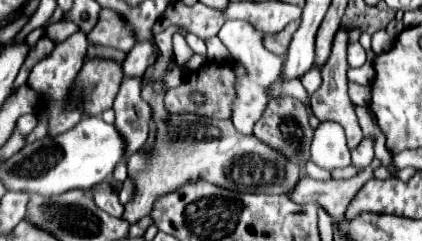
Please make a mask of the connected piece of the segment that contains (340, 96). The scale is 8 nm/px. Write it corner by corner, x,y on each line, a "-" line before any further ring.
340,29
334,37
334,43
332,43
332,51
330,51
330,57
328,61
322,65
322,85
316,93
310,95
310,107
312,107
312,113
320,119
320,121
336,121
344,127
346,131
346,141
348,141
348,149
356,149
364,135
362,135
362,129
358,125
358,119
356,119
356,113
354,113
354,105
348,97
348,79
346,79
346,71
348,71
348,63
346,63
346,47
348,47
348,31
346,29

